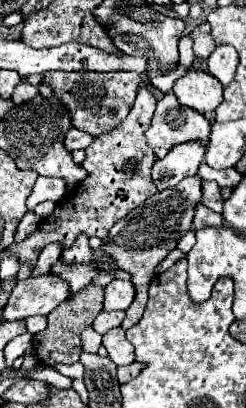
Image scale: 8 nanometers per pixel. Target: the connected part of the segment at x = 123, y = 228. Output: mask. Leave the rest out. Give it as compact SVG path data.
M191 176L187 180L181 180L177 188L169 188L163 192L157 192L147 202L137 206L127 218L121 218L109 232L107 242L103 242L103 252L111 256L117 262L117 268L131 274L131 282L135 284L135 300L127 308L123 328L131 328L139 316L143 316L143 308L147 304L147 286L155 278L155 266L177 246L179 238L191 230L191 222L195 216L195 208L201 202L201 184L203 180L199 176Z

